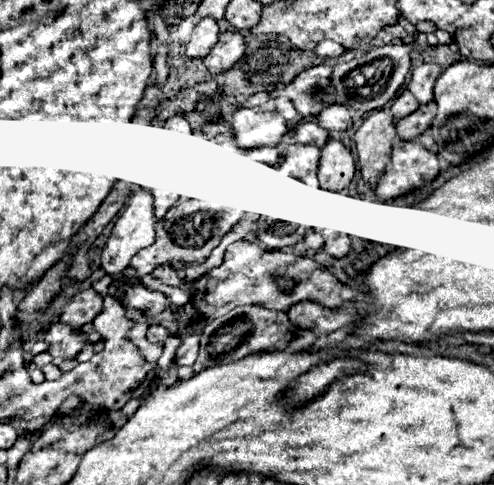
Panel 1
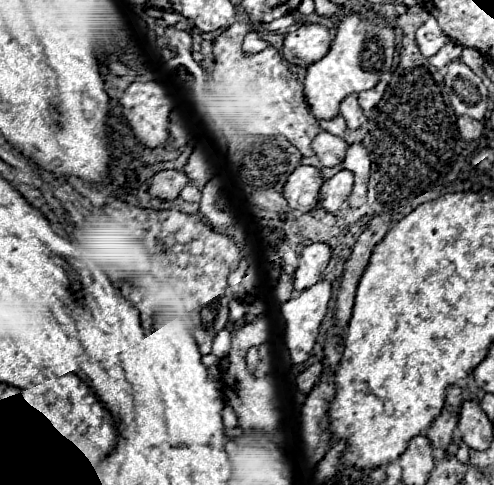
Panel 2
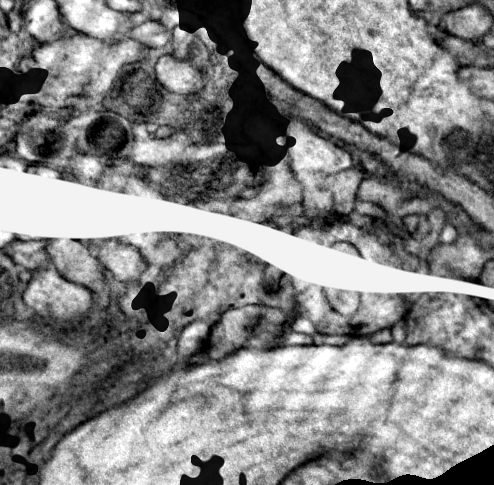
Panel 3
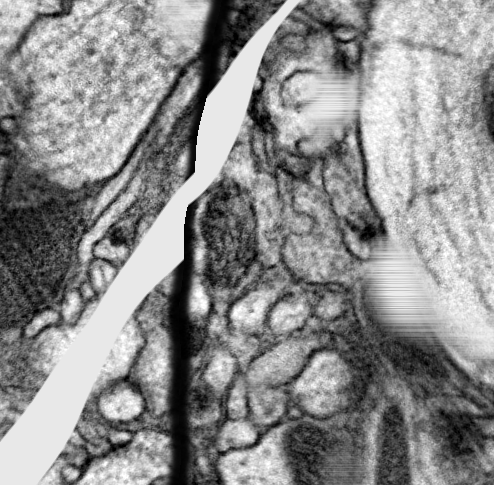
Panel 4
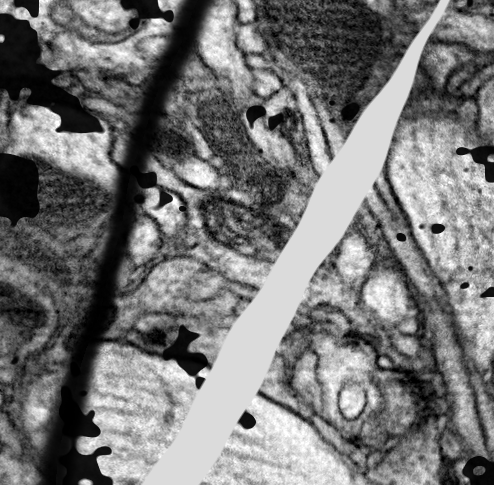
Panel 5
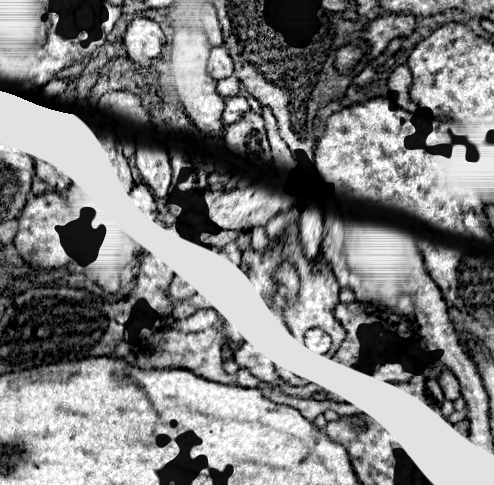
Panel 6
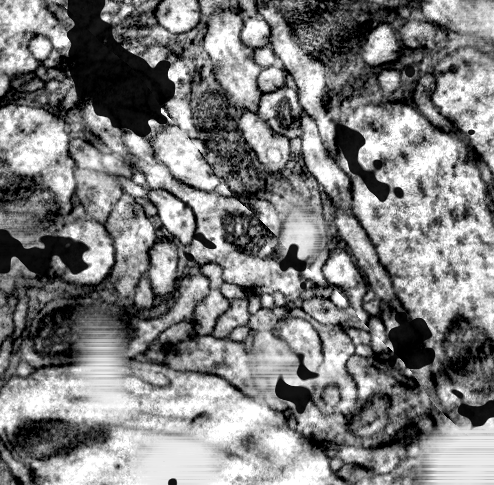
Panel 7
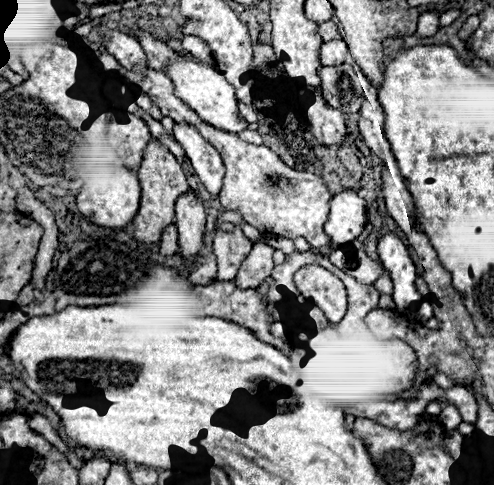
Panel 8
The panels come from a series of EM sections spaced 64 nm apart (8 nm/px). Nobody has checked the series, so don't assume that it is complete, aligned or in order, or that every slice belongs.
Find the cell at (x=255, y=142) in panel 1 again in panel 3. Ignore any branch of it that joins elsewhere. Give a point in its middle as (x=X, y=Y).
(x=150, y=154)

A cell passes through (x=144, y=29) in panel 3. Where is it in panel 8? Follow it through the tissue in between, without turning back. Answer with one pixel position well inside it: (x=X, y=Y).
(x=334, y=51)

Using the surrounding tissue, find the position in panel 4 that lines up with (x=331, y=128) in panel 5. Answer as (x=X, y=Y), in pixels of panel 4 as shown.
(x=104, y=199)

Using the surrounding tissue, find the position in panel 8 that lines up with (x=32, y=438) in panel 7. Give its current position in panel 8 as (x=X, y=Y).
(x=51, y=374)

